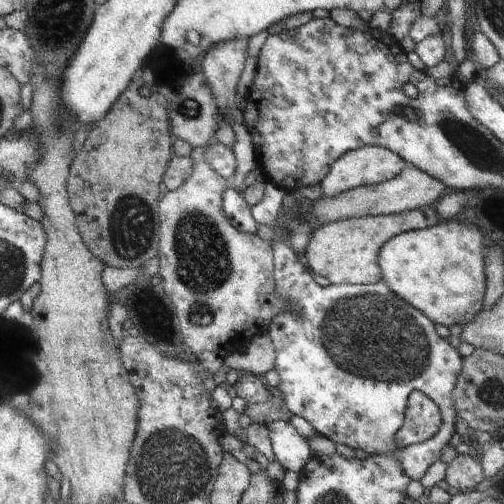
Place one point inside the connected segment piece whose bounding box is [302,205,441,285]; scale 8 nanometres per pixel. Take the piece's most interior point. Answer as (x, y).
(345, 252)

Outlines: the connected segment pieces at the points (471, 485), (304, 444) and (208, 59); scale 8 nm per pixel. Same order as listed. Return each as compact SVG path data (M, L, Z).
M474 450L468 454L458 454L446 464L444 480L450 487L460 491L476 490L484 480L478 455Z
M276 420L267 426L272 441L272 451L286 472L298 477L300 470L312 458L307 440L304 440L296 428L284 420Z
M234 38L220 44L214 44L202 58L202 72L212 90L212 96L218 106L218 123L224 122L232 127L233 124L243 124L243 114L236 108L236 88L245 68L248 56L248 39Z

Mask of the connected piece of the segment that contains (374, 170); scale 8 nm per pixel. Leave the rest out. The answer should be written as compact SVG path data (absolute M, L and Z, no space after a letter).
M362 146L350 152L346 152L332 164L327 170L326 177L322 180L322 196L338 196L340 192L348 192L352 188L360 188L366 185L379 184L388 180L393 180L407 168L408 163L404 161L398 154L394 154L391 150L380 146Z

